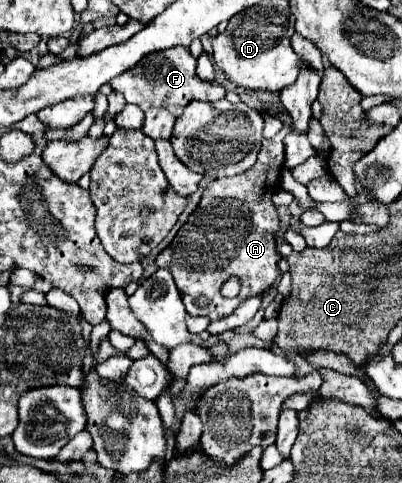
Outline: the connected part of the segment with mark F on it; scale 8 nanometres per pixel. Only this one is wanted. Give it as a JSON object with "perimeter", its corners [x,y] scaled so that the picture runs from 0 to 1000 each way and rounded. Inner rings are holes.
{"perimeter":[[[453,97],[413,101],[403,110],[373,110],[373,118],[358,118],[333,143],[323,143],[323,151],[303,151],[284,159],[274,172],[284,188],[299,188],[308,197],[313,213],[333,213],[353,230],[368,230],[378,222],[408,222],[433,242],[443,242],[458,230],[458,222],[483,205],[537,209],[562,197],[562,184],[547,172],[502,168],[488,155],[488,122],[468,101]]]}

